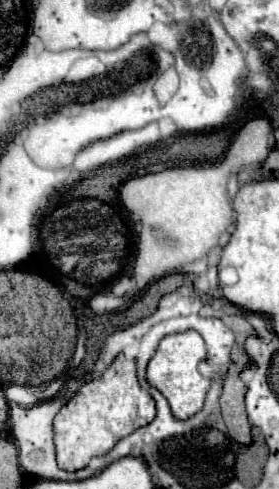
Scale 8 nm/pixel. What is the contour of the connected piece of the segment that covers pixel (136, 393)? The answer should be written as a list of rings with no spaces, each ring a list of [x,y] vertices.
[[[117,355],[99,379],[83,385],[77,395],[57,413],[53,423],[57,465],[63,471],[79,471],[87,467],[91,457],[109,453],[119,439],[131,435],[139,427],[149,425],[153,417],[155,401],[141,389],[135,375],[135,361],[127,361],[123,355]]]

